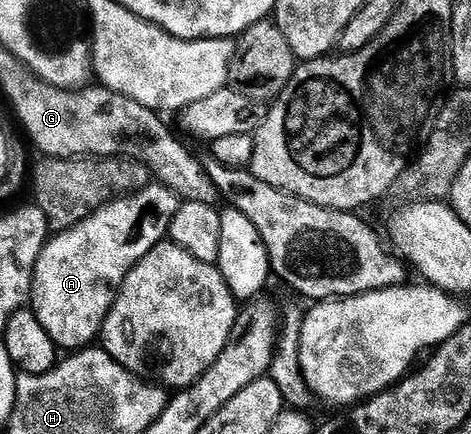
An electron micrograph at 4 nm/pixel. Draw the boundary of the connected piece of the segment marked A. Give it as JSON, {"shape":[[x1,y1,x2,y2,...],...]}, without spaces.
{"shape":[[152,184,139,193,132,194,130,198,108,202,73,229,48,237,37,260,29,306,34,310,41,328,49,332,60,351,80,351,84,347,90,347,100,337,103,324,111,315,115,299,127,279,127,274,154,246,158,246,168,237,171,221,179,211,180,205,179,195,170,187,166,184]]}

